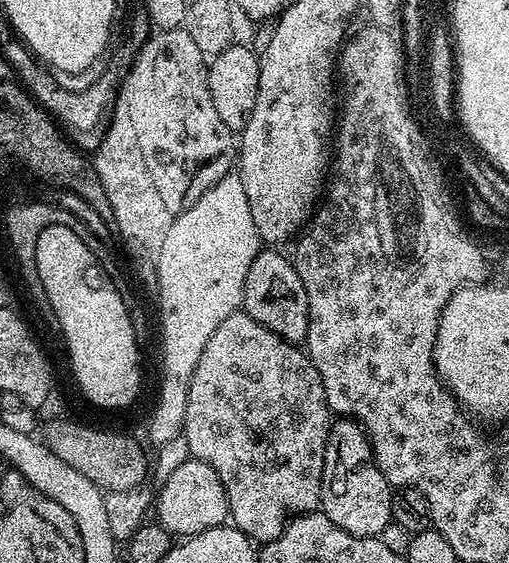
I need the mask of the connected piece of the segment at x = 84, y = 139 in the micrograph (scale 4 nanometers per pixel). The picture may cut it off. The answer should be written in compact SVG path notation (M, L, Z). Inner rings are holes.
M130 24L127 29L128 37L121 44L117 43L113 50L113 57L106 67L105 73L89 89L84 90L84 108L72 108L72 92L60 88L48 88L48 115L56 121L65 136L85 154L92 154L102 142L108 129L108 121L112 118L112 105L118 96L122 78L128 75L129 68L136 60L140 48L146 43L150 35L149 24Z

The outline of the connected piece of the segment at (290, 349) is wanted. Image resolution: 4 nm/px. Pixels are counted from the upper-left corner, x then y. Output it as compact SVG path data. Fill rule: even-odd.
M243 310L230 314L214 334L210 334L210 342L202 350L202 358L198 358L198 366L194 366L194 374L190 377L190 386L186 394L186 414L182 439L189 448L189 454L193 460L201 460L214 470L214 474L221 480L225 496L228 499L228 515L231 523L242 534L246 534L253 542L261 545L270 543L284 532L284 527L293 514L314 512L320 506L320 487L322 486L322 470L324 469L324 455L326 454L326 442L328 441L328 429L330 427L330 409L326 402L326 390L322 386L322 378L318 378L318 370L314 362L308 356L303 347L286 342L278 334L266 330L254 318L250 318Z

